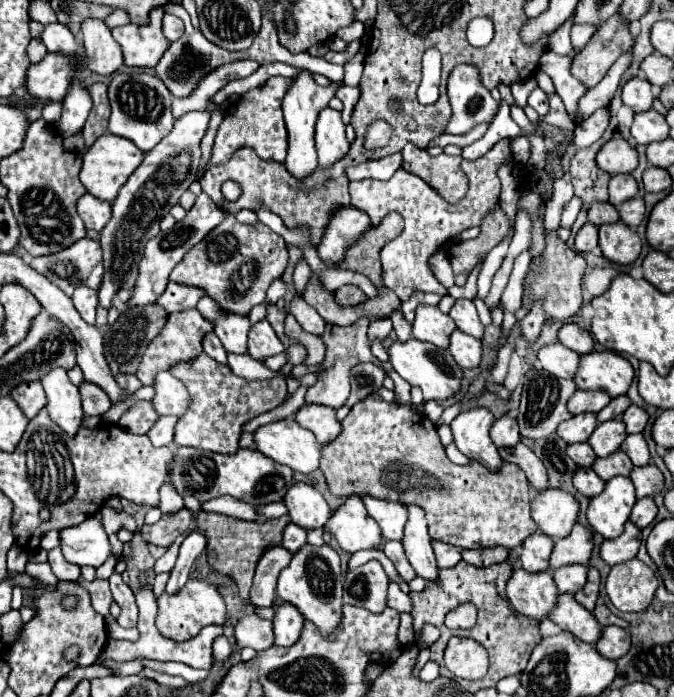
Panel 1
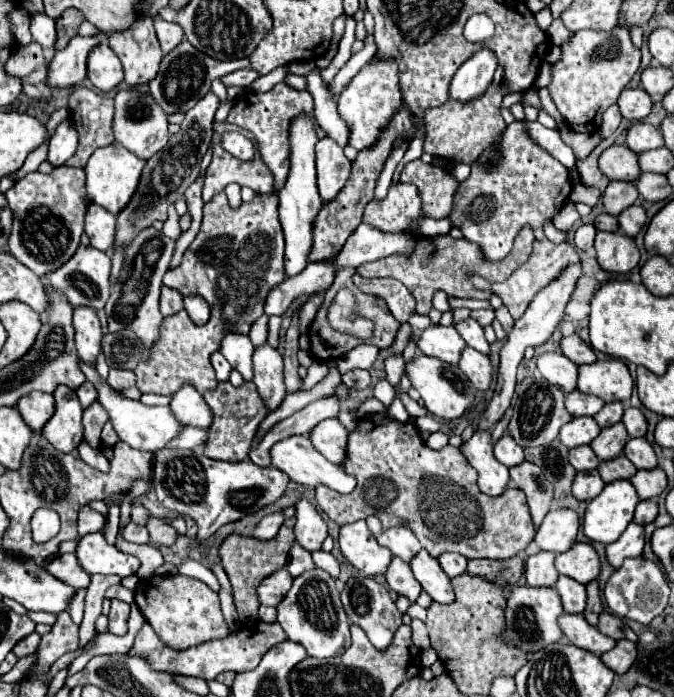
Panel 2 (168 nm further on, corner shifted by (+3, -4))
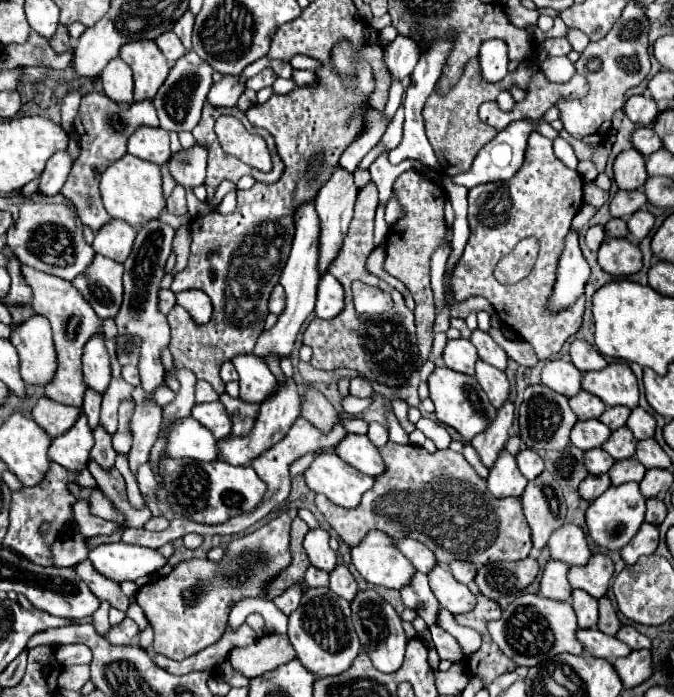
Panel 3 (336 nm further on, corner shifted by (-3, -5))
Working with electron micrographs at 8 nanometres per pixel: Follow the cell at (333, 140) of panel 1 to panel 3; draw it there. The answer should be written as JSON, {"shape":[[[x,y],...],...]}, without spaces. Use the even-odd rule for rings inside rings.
{"shape":[[[336,168],[332,178],[322,186],[318,198],[316,198],[316,214],[320,218],[320,236],[318,236],[318,272],[320,276],[324,272],[328,272],[328,264],[332,264],[332,260],[336,258],[336,252],[340,252],[340,244],[348,232],[350,220],[352,220],[352,212],[354,212],[354,200],[356,200],[358,188],[354,186],[354,176],[350,172],[346,172],[344,168]]]}

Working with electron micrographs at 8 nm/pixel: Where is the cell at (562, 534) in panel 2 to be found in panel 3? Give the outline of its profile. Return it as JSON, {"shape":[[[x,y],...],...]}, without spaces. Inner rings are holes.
{"shape":[[[564,524],[560,530],[556,530],[550,536],[548,548],[554,560],[566,562],[568,566],[584,566],[592,556],[582,528],[574,524]]]}

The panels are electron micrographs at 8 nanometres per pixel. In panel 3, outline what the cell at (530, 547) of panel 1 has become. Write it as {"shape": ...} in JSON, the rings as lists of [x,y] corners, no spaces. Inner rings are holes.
{"shape":[[[550,560],[542,572],[540,580],[540,594],[552,600],[566,602],[572,596],[572,588],[568,584],[568,564],[562,564],[558,560]]]}

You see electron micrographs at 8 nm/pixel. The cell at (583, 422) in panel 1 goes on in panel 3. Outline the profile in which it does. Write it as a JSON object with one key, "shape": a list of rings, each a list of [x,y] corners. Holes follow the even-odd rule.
{"shape":[[[584,420],[572,428],[570,442],[586,452],[592,448],[600,448],[608,440],[608,436],[610,430],[600,420]]]}

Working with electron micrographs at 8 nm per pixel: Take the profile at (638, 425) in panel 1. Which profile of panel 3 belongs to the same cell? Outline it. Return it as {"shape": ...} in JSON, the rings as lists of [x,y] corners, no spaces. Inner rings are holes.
{"shape":[[[640,406],[632,410],[626,426],[632,430],[634,438],[636,440],[644,440],[644,438],[652,438],[654,436],[654,428],[656,428],[656,420],[646,412],[642,410]]]}

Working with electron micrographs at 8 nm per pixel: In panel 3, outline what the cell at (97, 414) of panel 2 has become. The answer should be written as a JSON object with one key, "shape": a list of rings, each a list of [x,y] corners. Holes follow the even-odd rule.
{"shape":[[[98,426],[92,434],[94,434],[96,444],[94,444],[90,456],[92,456],[92,460],[94,460],[96,464],[100,464],[100,468],[104,468],[104,470],[108,472],[110,468],[114,468],[114,462],[116,462],[116,452],[114,452],[114,448],[112,448],[110,434],[108,434],[102,426]]]}

